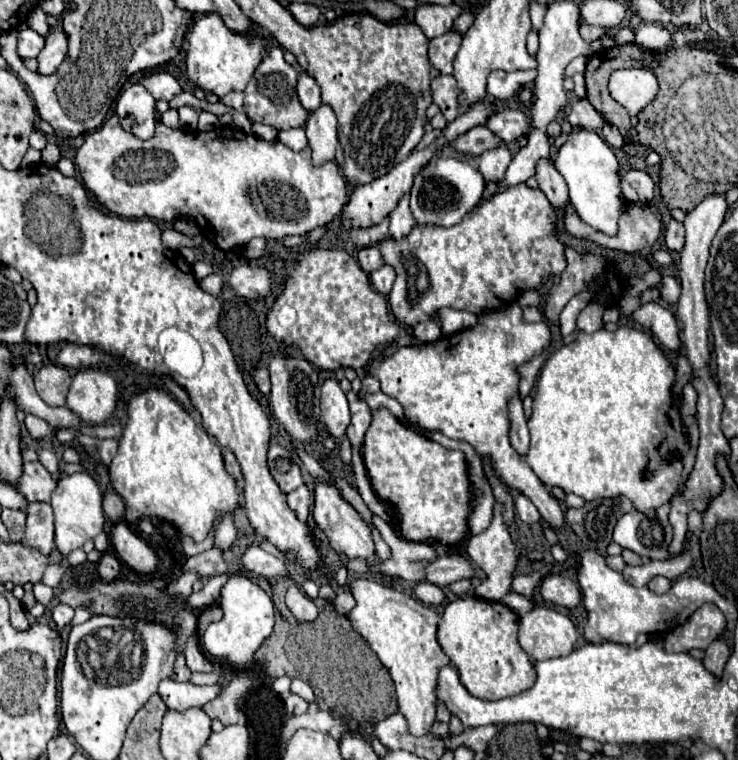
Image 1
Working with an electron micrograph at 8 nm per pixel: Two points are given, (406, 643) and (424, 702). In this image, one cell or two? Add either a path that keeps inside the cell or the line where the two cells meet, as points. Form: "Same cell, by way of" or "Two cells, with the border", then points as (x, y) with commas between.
Same cell, by way of (414, 693), (421, 707)

